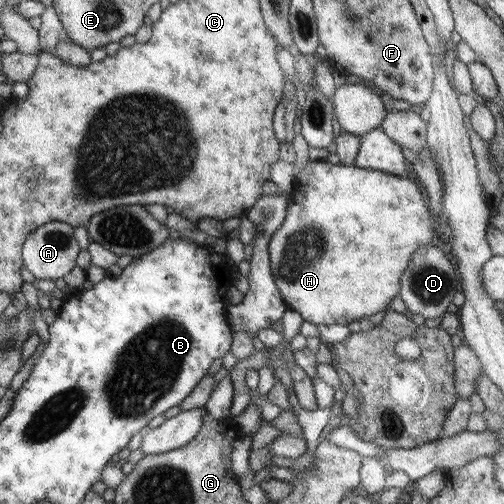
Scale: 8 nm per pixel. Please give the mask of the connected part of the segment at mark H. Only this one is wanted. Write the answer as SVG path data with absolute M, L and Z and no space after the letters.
M318 156L311 159L302 171L296 169L295 181L293 182L293 191L290 194L290 203L287 206L287 215L282 226L272 235L271 242L268 243L268 252L270 253L271 273L274 276L276 286L279 288L287 308L299 312L304 320L312 324L342 324L348 325L354 320L370 317L372 314L378 314L382 310L387 310L391 300L394 300L400 292L400 281L402 273L408 268L413 254L423 244L435 242L436 235L430 210L426 206L424 196L420 188L406 176L394 176L377 170L361 169L354 165L341 165L329 163Z

